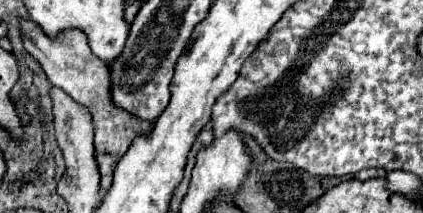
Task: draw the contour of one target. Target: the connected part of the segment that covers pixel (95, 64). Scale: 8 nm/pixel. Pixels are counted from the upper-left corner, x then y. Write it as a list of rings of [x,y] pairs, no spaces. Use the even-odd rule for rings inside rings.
[[[21,20],[23,30],[23,42],[31,56],[37,58],[43,72],[47,74],[49,82],[57,88],[61,88],[65,94],[69,94],[73,100],[83,104],[91,116],[93,116],[93,128],[95,128],[95,160],[101,174],[101,190],[109,190],[111,176],[121,160],[121,156],[129,150],[135,136],[147,132],[151,124],[147,120],[137,118],[135,114],[129,114],[127,110],[121,110],[113,104],[111,96],[111,70],[105,62],[101,62],[89,48],[87,36],[81,30],[67,30],[63,38],[53,42],[37,24]]]

